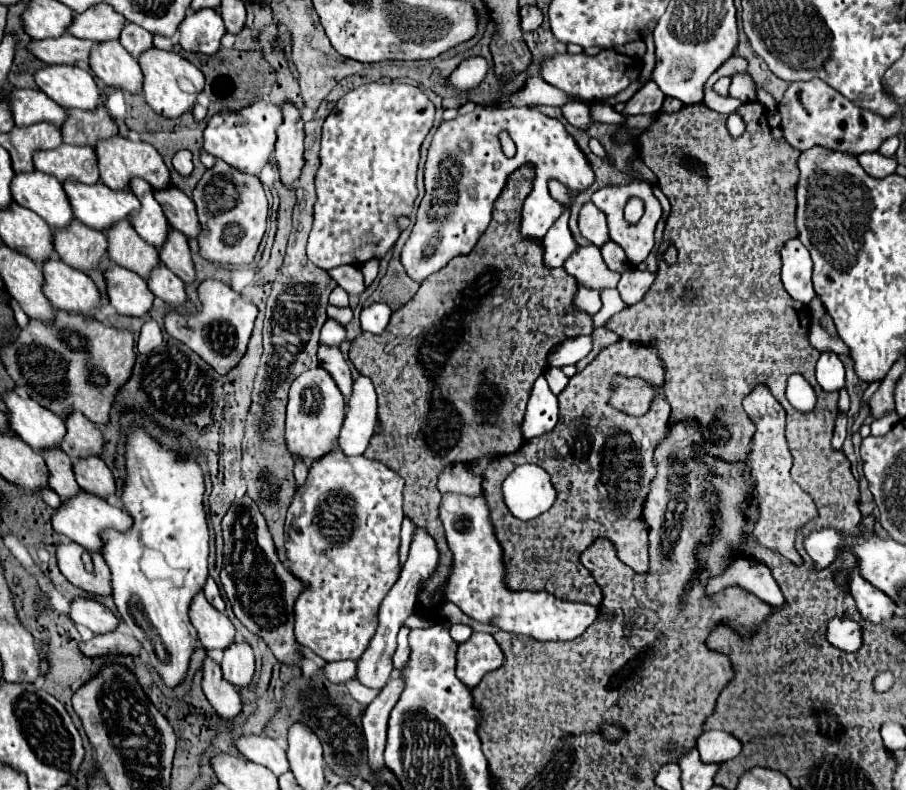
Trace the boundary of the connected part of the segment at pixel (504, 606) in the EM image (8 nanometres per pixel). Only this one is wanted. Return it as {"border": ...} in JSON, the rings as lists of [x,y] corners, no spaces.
{"border":[[[445,492],[439,516],[445,526],[449,550],[453,552],[453,564],[445,586],[435,592],[433,600],[449,600],[481,624],[495,624],[499,630],[537,640],[573,640],[599,616],[599,606],[559,600],[547,592],[515,592],[505,588],[505,560],[501,558],[501,544],[493,534],[489,506],[483,494],[465,496]]]}

